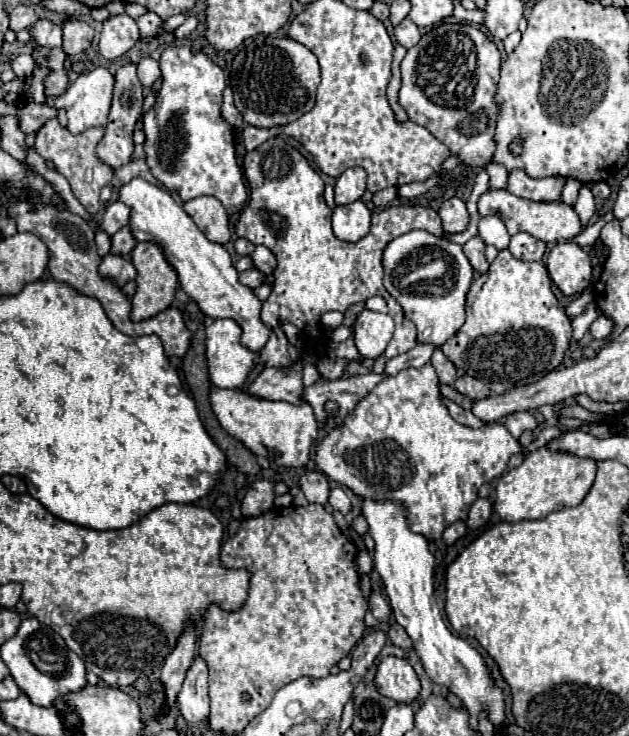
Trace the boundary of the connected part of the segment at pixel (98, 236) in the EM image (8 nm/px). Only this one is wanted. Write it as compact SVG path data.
M101 229L95 233L95 243L97 243L97 253L101 257L109 253L109 249L111 249L111 237L107 233L103 233Z

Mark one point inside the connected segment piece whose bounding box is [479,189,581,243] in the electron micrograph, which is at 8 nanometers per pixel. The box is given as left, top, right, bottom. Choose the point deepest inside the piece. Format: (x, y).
(550, 222)

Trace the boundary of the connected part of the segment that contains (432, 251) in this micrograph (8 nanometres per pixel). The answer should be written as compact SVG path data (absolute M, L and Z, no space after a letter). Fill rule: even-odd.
M415 229L393 239L385 247L383 269L383 285L403 307L405 317L415 323L419 343L443 345L465 323L465 295L473 281L473 267L461 245L455 245L429 231ZM427 279L437 279L437 293L431 293L427 287L423 287Z

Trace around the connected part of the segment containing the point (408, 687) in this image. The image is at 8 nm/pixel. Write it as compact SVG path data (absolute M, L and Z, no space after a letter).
M385 657L375 673L377 691L397 703L411 703L417 699L421 685L413 667L399 657Z

